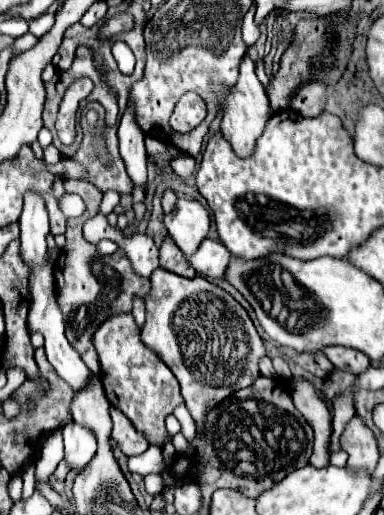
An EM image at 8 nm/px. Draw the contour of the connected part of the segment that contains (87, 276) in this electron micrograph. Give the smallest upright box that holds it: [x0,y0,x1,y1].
[54,180,150,374]

